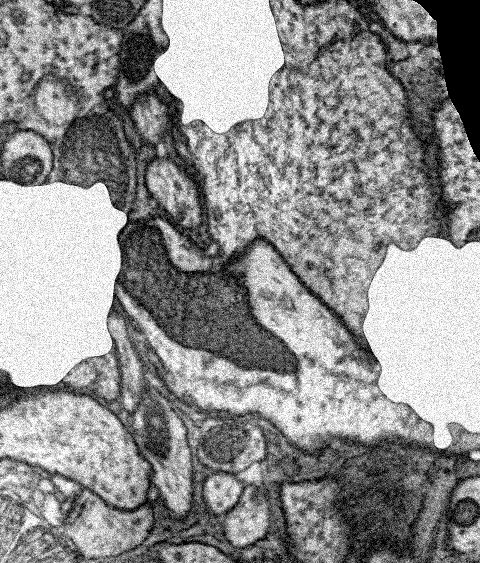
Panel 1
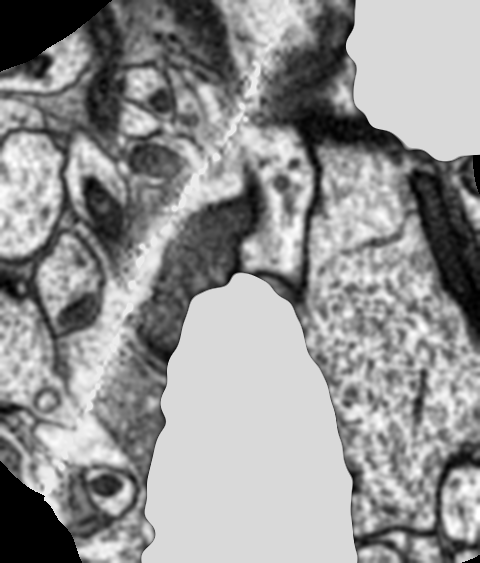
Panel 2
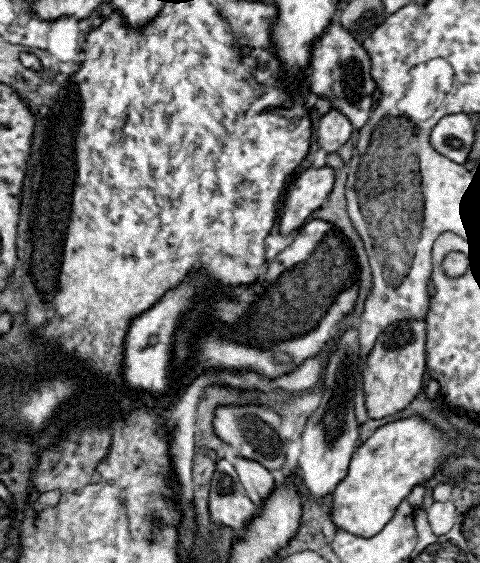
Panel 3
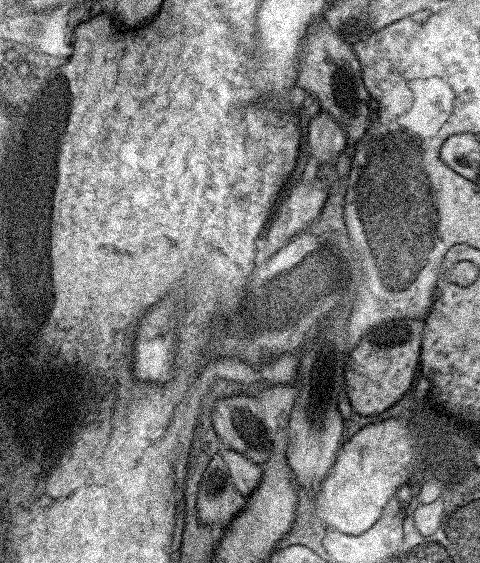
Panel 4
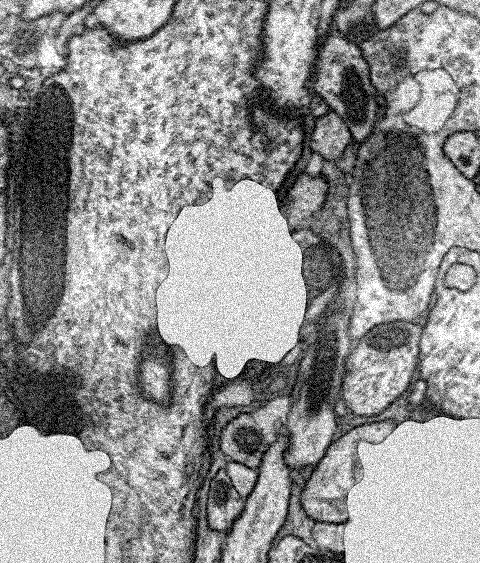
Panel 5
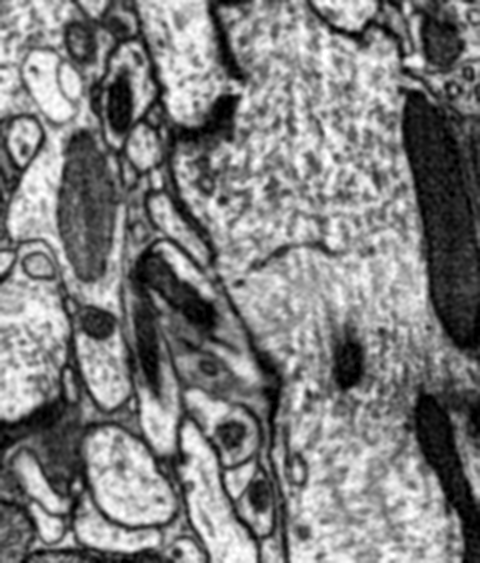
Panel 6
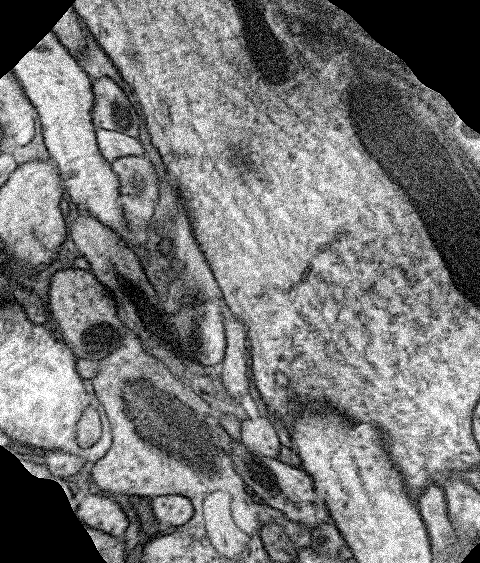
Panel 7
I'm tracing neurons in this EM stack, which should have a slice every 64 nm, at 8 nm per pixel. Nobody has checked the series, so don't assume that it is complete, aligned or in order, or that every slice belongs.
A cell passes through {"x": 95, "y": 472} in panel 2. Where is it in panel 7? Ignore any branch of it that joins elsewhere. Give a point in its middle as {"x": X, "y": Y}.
{"x": 174, "y": 509}

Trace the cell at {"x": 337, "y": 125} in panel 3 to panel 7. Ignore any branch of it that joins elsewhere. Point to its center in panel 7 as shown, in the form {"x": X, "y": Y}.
{"x": 260, "y": 435}

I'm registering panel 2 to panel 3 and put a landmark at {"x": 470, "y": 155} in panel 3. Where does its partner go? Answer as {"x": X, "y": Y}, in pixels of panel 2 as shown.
{"x": 86, "y": 483}

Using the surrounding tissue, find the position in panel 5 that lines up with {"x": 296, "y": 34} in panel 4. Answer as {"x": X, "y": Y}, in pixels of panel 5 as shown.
{"x": 306, "y": 37}

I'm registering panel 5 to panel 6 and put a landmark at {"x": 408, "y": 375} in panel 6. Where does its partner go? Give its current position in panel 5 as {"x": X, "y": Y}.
{"x": 89, "y": 376}

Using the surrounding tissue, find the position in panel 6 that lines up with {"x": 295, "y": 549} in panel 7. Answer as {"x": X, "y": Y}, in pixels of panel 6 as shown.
{"x": 93, "y": 31}

